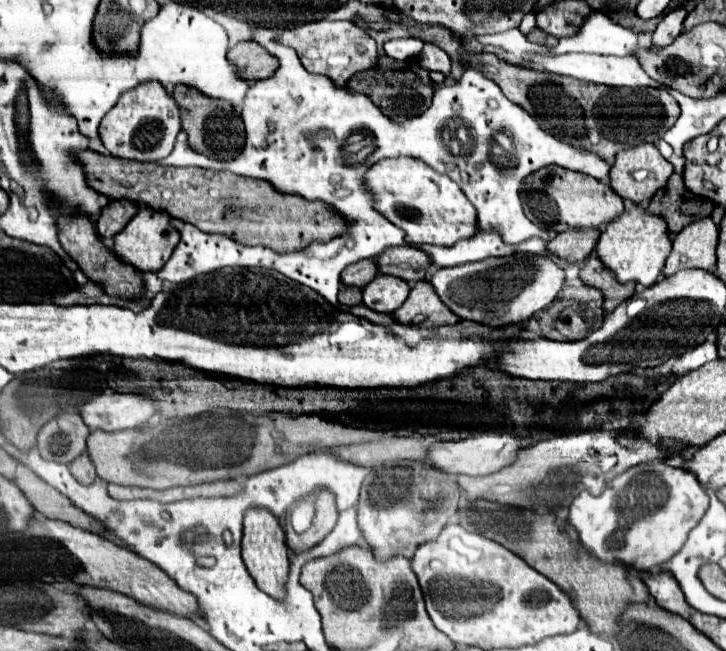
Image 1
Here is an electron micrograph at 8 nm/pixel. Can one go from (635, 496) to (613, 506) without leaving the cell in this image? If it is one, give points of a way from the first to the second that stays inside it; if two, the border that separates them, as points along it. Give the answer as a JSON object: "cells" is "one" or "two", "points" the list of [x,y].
{"cells":"one","points":[[625,505]]}

